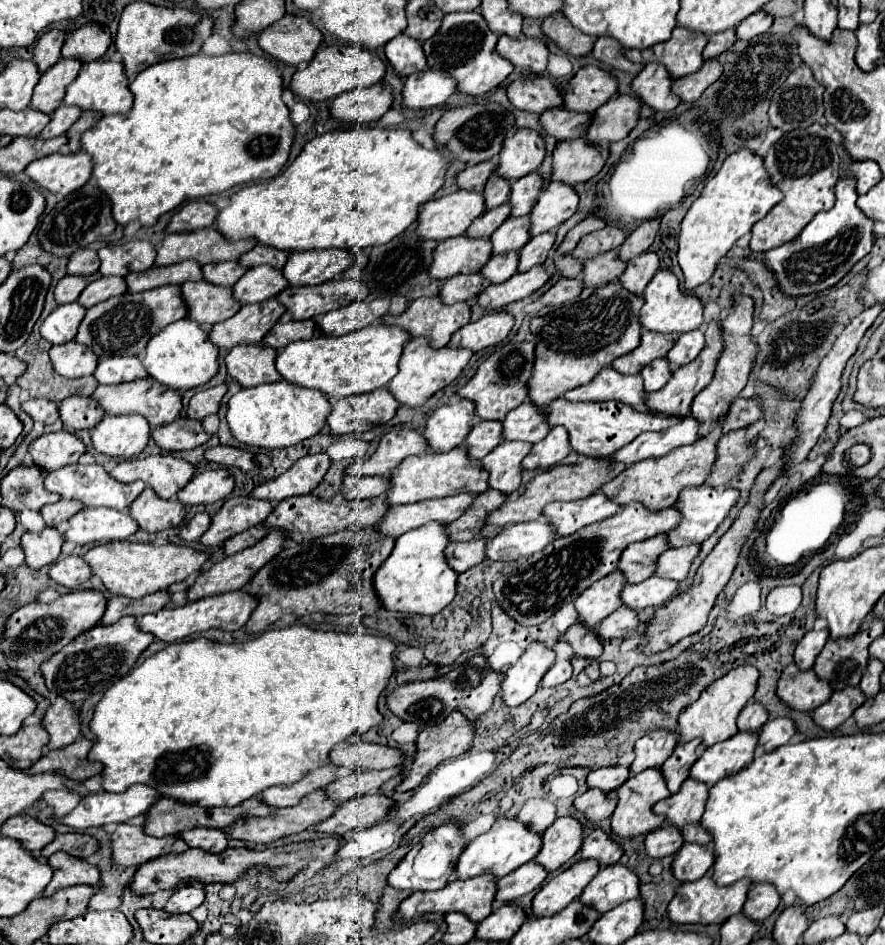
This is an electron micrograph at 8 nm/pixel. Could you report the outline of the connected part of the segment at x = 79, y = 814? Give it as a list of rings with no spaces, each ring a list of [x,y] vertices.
[[[132,785],[124,793],[86,795],[80,805],[58,819],[74,829],[100,827],[108,823],[126,823],[136,815],[144,815],[160,799],[160,793],[148,785]]]

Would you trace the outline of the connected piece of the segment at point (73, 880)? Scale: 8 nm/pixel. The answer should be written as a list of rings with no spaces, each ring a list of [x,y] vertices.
[[[54,853],[48,863],[54,869],[54,877],[50,881],[50,885],[44,889],[44,895],[54,895],[60,889],[72,887],[72,885],[96,885],[100,881],[100,869],[96,865],[90,865],[86,859],[74,857],[70,853]]]

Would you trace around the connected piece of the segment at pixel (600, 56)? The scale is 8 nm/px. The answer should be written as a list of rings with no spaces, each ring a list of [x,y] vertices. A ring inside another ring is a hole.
[[[598,37],[596,43],[594,43],[594,49],[592,49],[592,55],[598,61],[602,61],[602,63],[618,69],[618,71],[626,71],[626,73],[634,73],[636,75],[642,69],[640,63],[630,63],[628,59],[624,59],[620,45],[616,41],[612,41],[610,37],[602,37],[602,39]]]

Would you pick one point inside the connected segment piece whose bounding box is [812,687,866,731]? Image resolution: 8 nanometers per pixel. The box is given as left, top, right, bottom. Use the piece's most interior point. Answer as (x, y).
(839, 707)

